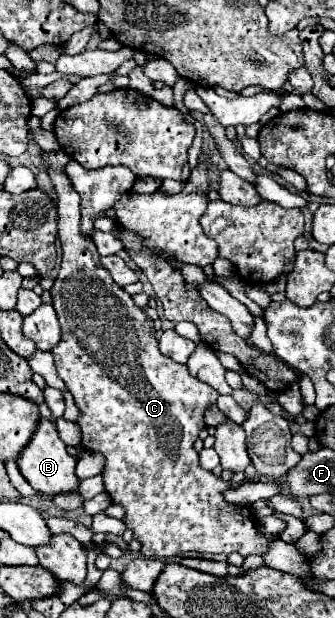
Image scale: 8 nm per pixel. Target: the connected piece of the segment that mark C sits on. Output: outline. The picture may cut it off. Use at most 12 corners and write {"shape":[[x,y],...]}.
{"shape":[[58,192],[58,376],[148,558],[264,554],[192,446],[218,392]]}

